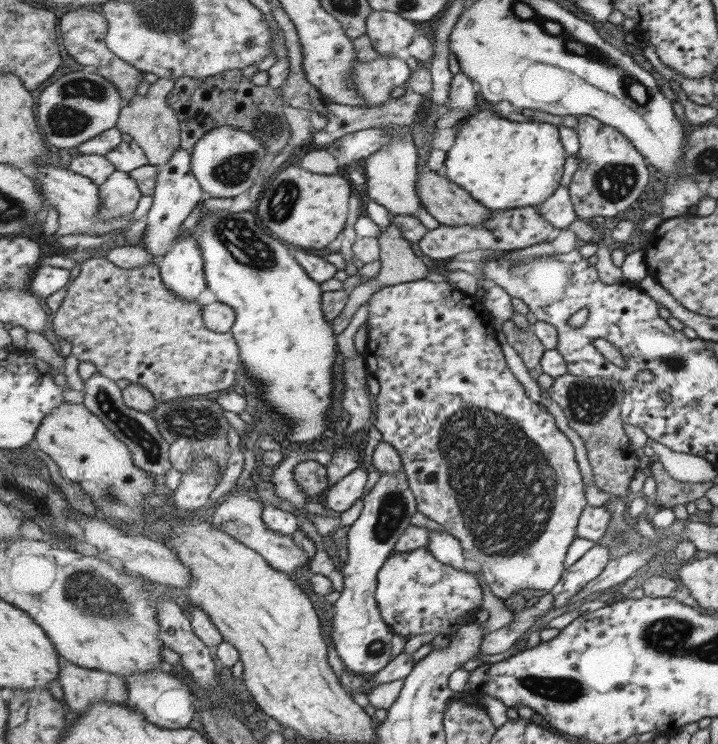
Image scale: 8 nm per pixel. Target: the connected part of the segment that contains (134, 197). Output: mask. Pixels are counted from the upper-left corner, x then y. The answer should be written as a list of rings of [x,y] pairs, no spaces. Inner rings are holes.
[[[116,171],[105,184],[100,186],[101,201],[101,217],[103,219],[119,219],[119,217],[125,217],[132,212],[135,213],[139,200],[143,198],[144,194],[141,192],[137,180],[133,179],[133,176],[129,173]]]

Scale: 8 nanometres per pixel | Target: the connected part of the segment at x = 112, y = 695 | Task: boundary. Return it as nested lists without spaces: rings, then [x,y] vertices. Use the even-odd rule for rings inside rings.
[[[65,657],[60,658],[60,675],[66,704],[77,714],[83,714],[97,701],[129,705],[129,689],[121,676],[79,666]]]

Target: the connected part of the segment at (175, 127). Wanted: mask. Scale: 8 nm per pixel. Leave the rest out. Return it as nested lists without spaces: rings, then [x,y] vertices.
[[[159,78],[145,95],[137,95],[122,108],[118,127],[121,133],[129,135],[145,150],[150,165],[167,165],[173,160],[173,154],[182,147],[182,130],[176,110],[169,106],[167,97],[174,89],[177,79]]]

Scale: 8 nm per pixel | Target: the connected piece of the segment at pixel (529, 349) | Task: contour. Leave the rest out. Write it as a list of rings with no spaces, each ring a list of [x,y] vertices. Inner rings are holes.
[[[511,319],[505,321],[500,328],[504,332],[509,344],[513,346],[522,358],[529,374],[537,382],[544,373],[542,367],[542,358],[546,351],[544,343],[540,341],[540,338],[533,330],[519,329]]]

